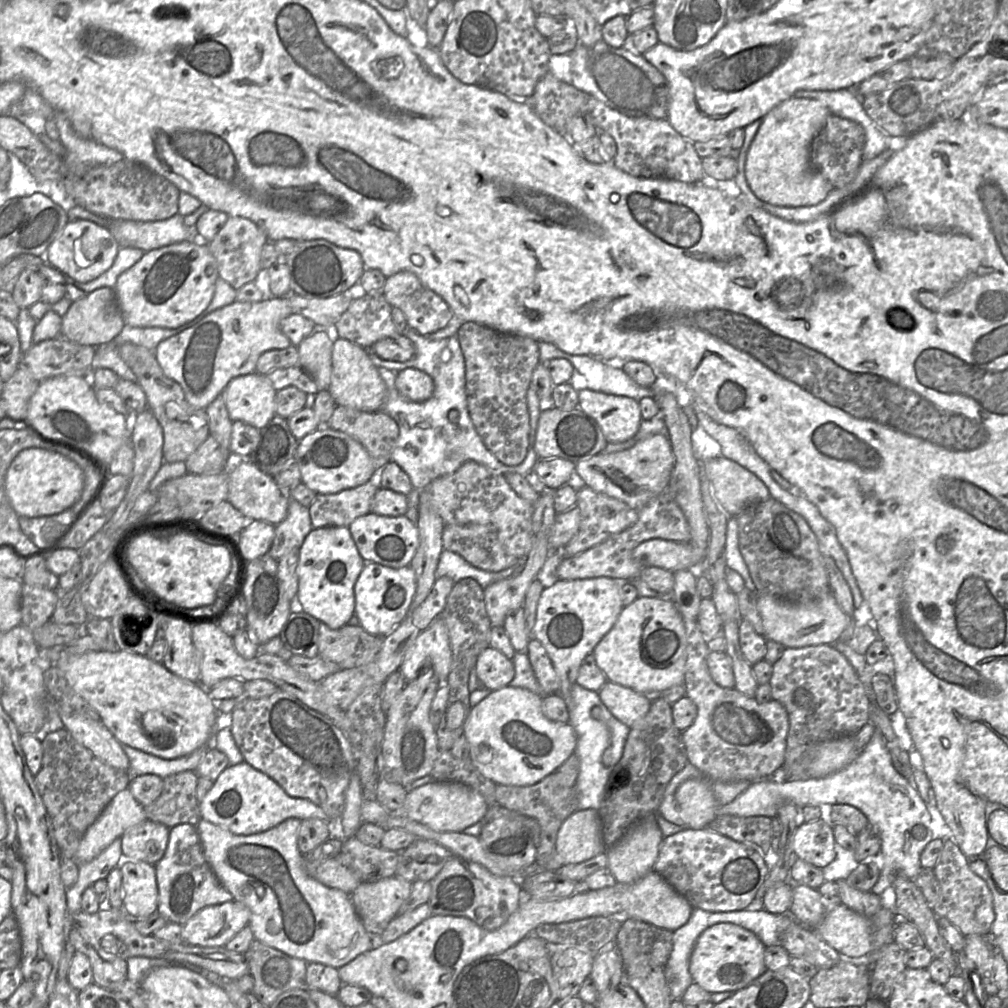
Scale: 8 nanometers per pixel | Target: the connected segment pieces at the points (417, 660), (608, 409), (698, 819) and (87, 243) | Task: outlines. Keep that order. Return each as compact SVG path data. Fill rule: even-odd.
M441 617L436 618L416 638L407 650L399 671L406 682L421 675L424 667L431 668L441 683L445 682L452 664L448 630Z
M588 388L578 396L578 407L597 422L608 443L624 442L639 430L642 417L637 400Z
M696 779L684 781L675 792L675 801L684 821L690 829L702 829L717 816L718 803L713 792Z
M84 219L69 220L61 235L46 252L47 261L75 282L92 281L113 264L120 245L105 227Z

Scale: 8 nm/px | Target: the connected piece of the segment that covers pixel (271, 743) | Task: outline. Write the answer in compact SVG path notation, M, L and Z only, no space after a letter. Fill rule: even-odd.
M278 689L268 697L242 698L229 715L229 725L244 761L272 778L289 796L308 799L322 808L330 821L342 817L345 791L356 771L356 758L348 739L328 717L311 709L292 694Z

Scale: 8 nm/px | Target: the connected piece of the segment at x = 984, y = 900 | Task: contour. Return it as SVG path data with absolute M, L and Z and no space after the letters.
M953 839L946 840L933 868L940 886L940 894L931 907L939 918L947 919L964 935L983 935L990 937L990 930L995 920L992 894L986 882L969 867L967 860Z

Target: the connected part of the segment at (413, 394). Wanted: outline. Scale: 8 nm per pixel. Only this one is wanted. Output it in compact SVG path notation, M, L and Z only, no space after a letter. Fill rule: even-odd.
M407 368L397 372L395 387L399 394L413 402L424 402L434 392L434 381L427 373Z

